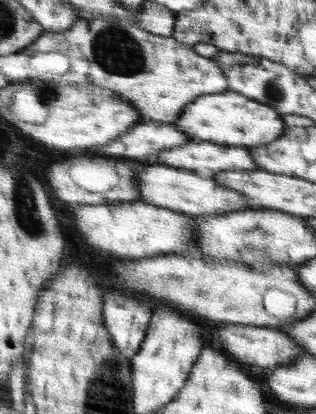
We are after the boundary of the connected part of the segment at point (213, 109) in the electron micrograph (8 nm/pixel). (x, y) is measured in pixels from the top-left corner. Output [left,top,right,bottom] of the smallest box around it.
[172,90,285,148]

